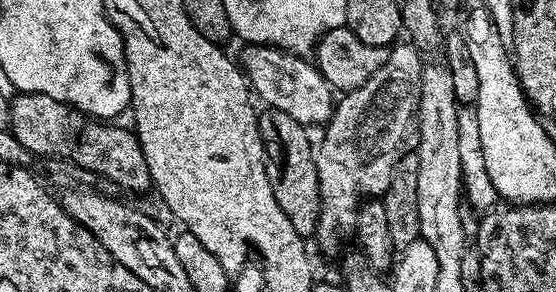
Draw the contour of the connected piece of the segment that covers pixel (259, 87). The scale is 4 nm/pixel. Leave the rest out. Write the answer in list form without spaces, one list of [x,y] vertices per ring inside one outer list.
[[[256,43],[244,46],[241,67],[247,82],[254,94],[264,99],[267,107],[276,107],[295,121],[304,125],[311,123],[326,124],[333,110],[333,88],[325,81],[325,77],[304,56],[294,54],[282,46]]]

